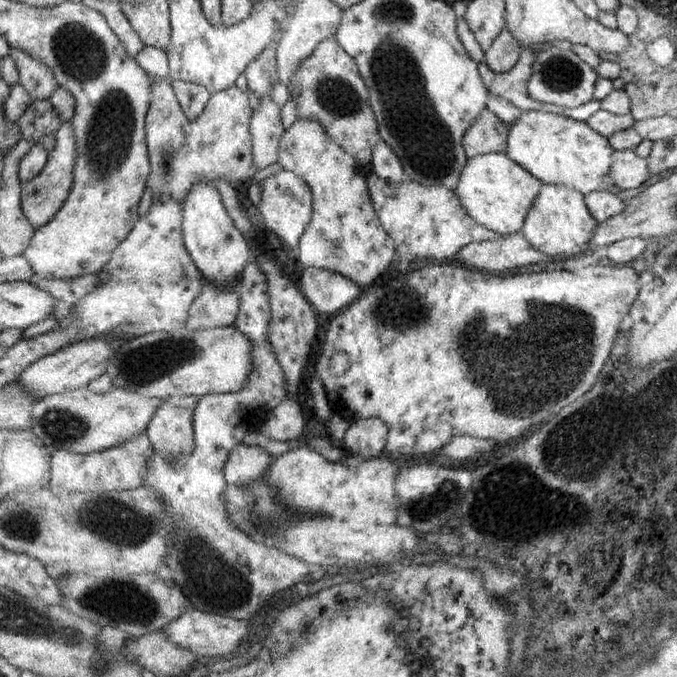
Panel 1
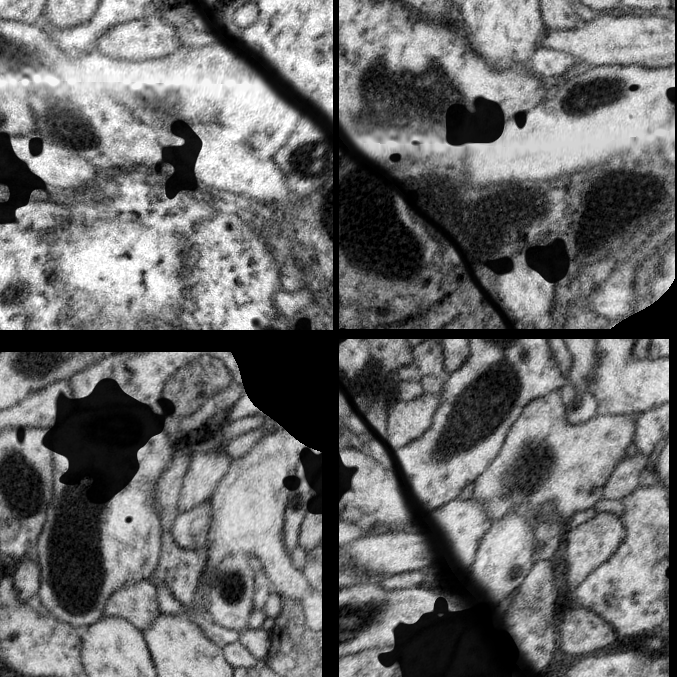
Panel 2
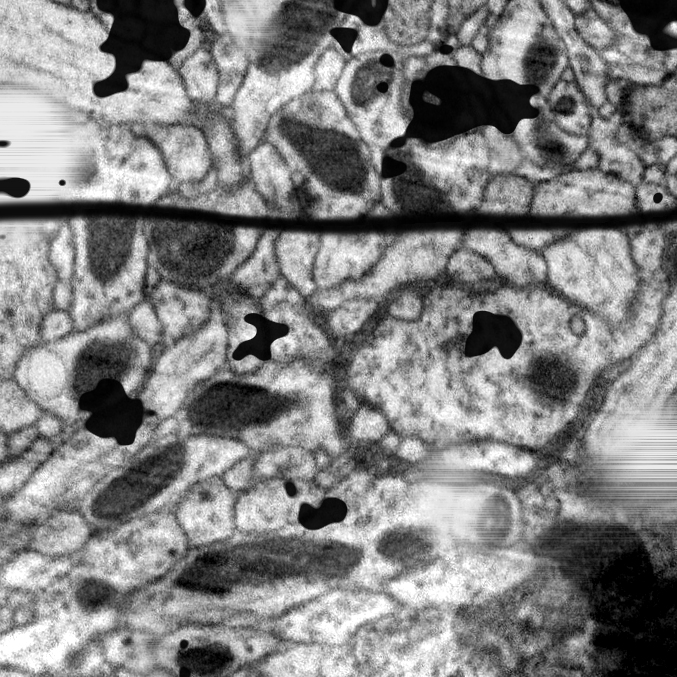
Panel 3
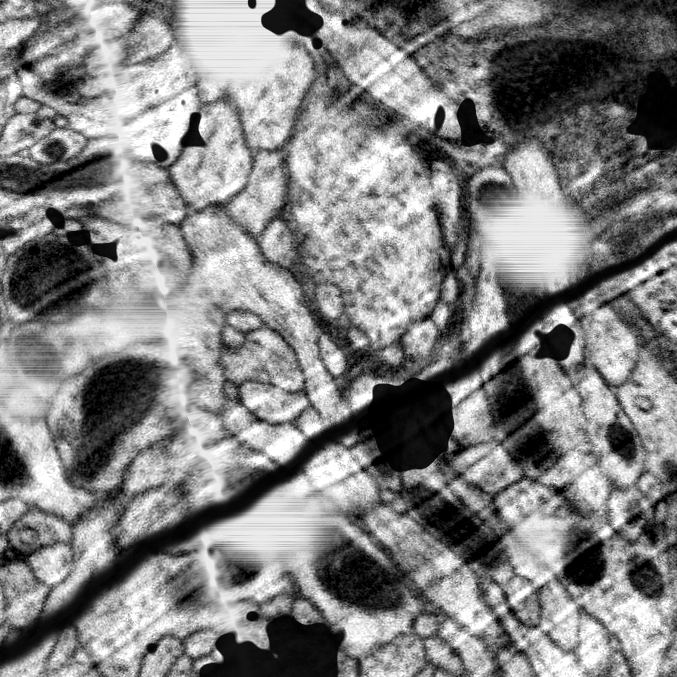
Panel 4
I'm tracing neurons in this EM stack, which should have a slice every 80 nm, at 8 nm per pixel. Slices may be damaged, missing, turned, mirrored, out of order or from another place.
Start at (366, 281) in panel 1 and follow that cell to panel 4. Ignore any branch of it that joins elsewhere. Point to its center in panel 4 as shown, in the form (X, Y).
(268, 356)

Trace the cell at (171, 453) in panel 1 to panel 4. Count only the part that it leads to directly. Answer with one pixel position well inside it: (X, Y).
(487, 464)

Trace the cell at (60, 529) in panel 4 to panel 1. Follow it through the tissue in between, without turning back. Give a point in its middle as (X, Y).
(236, 5)

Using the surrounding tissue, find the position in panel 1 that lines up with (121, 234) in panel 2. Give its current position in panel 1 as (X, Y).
(316, 670)

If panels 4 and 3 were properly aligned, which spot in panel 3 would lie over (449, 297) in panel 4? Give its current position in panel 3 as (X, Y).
(408, 456)

